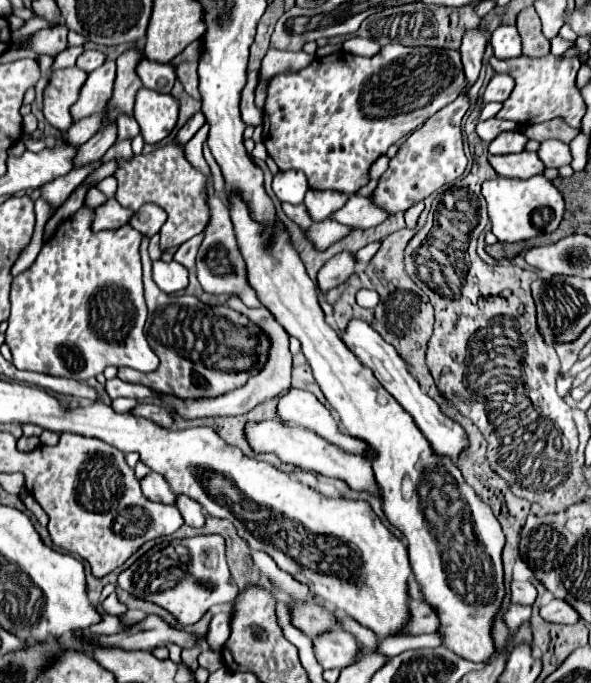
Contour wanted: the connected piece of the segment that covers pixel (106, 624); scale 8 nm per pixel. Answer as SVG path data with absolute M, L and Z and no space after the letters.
M98 605L98 611L102 613L104 619L98 625L92 625L90 627L92 631L100 631L100 633L120 633L120 631L130 631L132 629L132 625L124 625L118 617L104 613L104 609L100 605Z

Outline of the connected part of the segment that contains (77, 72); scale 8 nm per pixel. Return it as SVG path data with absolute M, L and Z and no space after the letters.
M76 66L52 71L42 97L42 115L52 127L66 131L72 125L68 107L78 99L80 87L87 77L88 73Z

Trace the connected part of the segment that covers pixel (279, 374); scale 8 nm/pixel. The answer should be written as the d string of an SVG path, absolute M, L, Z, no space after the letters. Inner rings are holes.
M236 303L236 309L234 311L240 311L242 315L246 315L254 325L258 325L270 339L270 349L268 349L268 359L262 367L262 371L254 377L250 377L246 381L246 385L242 385L240 389L234 389L234 391L228 391L224 395L218 395L218 397L212 397L212 399L182 399L182 397L176 397L176 395L166 395L166 393L160 393L158 399L162 403L166 403L168 407L172 407L180 417L184 419L198 419L198 417L230 417L230 415L244 415L248 413L252 407L284 393L290 389L290 369L292 369L292 355L290 355L290 349L288 349L288 333L284 327L280 327L280 323L276 321L276 317L262 305L258 309L250 309L246 305L238 305Z

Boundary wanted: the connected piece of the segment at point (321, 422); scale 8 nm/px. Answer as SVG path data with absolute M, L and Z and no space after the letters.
M276 397L276 413L282 421L294 423L300 427L306 427L332 445L348 451L348 453L358 453L358 455L374 455L368 443L362 439L350 437L340 431L340 425L336 417L332 415L330 407L322 405L318 399L286 399L286 397Z

